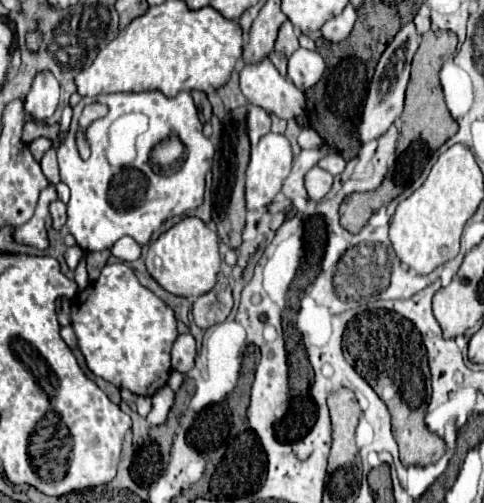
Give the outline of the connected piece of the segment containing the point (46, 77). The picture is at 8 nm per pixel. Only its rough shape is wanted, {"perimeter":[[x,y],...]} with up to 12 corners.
{"perimeter":[[41,72],[25,96],[33,120],[53,116],[59,82]]}

